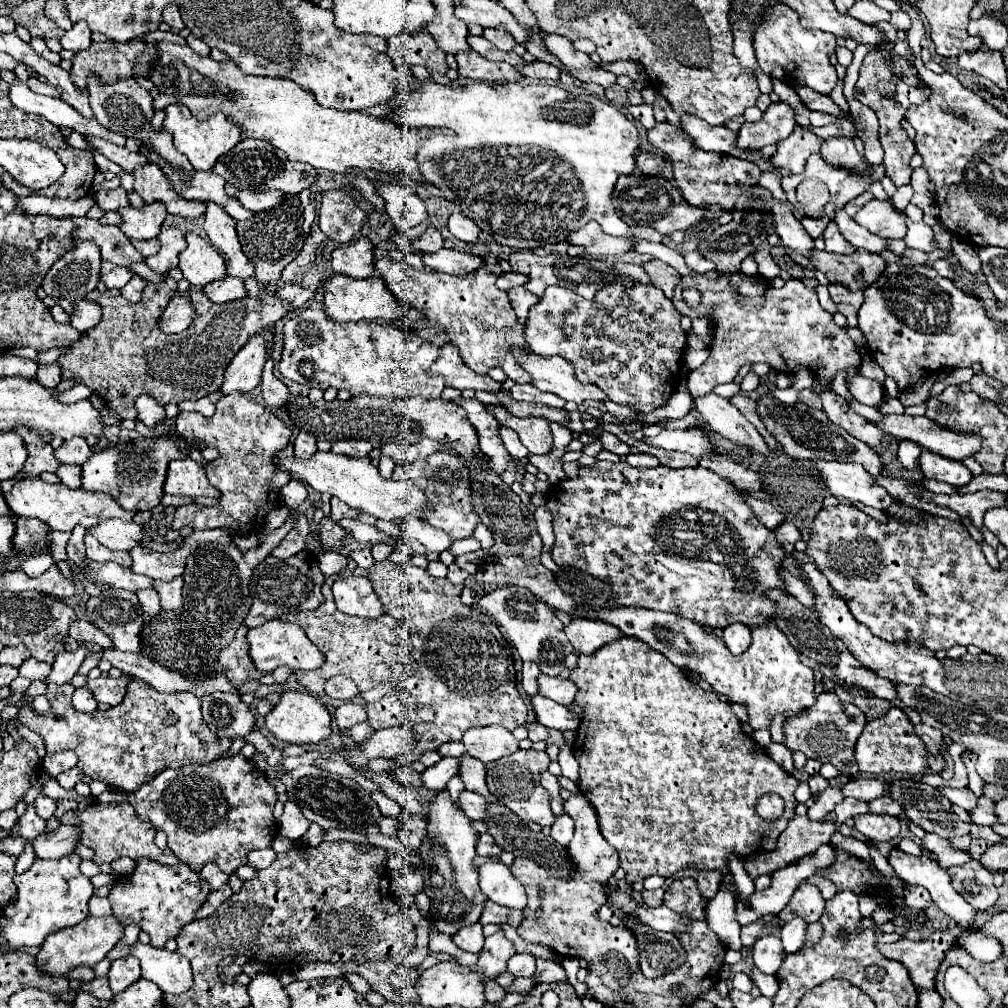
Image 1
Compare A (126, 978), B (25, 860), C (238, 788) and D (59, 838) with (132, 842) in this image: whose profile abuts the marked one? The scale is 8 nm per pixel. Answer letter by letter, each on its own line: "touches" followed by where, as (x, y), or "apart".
A: apart
B: apart
C: touches (139, 816)
D: touches (78, 833)

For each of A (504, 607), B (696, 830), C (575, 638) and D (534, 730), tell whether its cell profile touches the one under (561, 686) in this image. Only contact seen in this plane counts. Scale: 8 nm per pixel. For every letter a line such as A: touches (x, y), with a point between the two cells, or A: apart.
A: touches (549, 674)
B: touches (576, 686)
C: apart
D: apart

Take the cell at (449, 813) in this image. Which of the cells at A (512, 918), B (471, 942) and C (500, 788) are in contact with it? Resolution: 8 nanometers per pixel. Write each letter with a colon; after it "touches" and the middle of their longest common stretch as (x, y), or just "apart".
A: touches (481, 910)
B: touches (463, 926)
C: apart

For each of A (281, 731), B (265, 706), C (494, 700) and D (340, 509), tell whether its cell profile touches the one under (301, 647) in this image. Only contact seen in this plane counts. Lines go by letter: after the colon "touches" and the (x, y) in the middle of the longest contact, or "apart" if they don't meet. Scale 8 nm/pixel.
A: apart
B: apart
C: touches (309, 641)
D: apart

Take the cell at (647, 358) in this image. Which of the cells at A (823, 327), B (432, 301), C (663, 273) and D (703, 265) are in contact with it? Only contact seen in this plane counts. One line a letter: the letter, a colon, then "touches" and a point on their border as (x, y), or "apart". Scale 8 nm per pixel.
A: touches (675, 307)
B: touches (524, 338)
C: touches (660, 289)
D: apart

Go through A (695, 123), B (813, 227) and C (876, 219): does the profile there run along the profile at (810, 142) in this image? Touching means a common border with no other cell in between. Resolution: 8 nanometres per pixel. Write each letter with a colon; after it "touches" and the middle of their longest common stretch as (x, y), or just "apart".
A: touches (771, 163)
B: apart
C: apart

